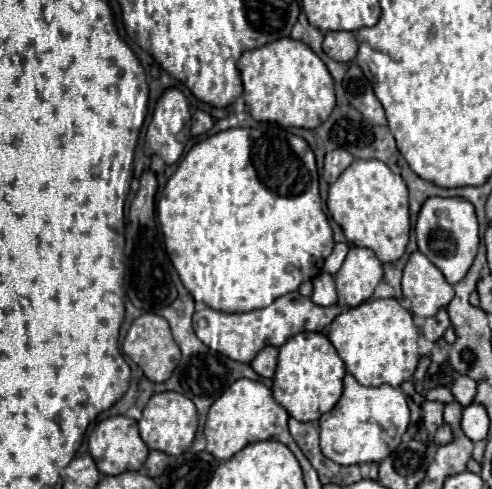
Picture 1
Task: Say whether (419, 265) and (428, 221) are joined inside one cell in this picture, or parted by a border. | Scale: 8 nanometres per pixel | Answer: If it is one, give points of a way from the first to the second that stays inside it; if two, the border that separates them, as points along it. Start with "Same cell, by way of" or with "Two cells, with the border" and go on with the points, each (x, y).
Two cells, with the border (418, 251), (421, 254), (425, 254), (443, 272), (445, 278), (454, 285)

